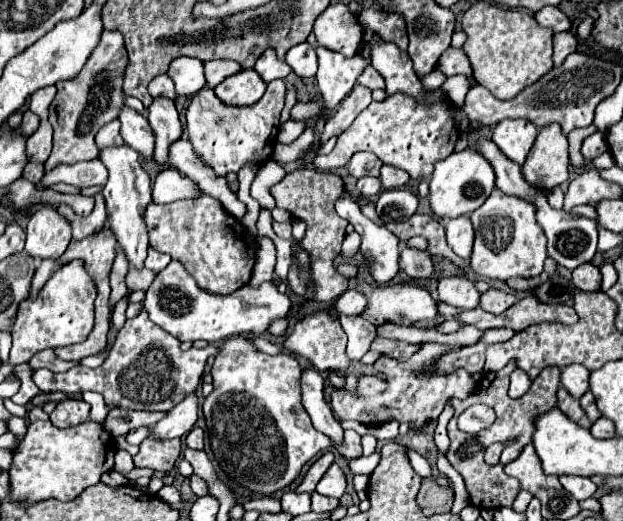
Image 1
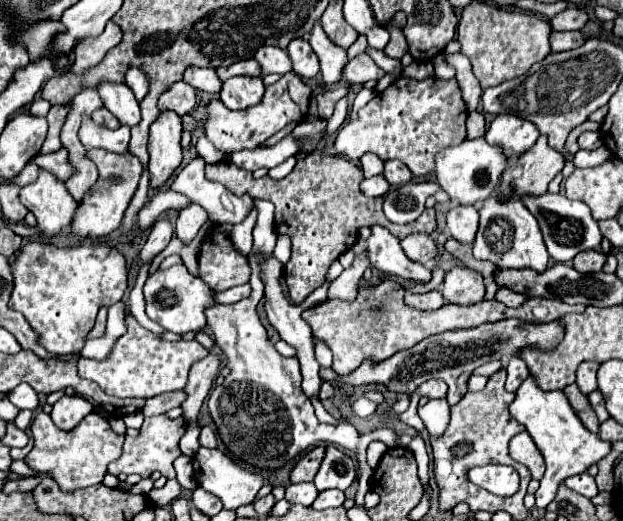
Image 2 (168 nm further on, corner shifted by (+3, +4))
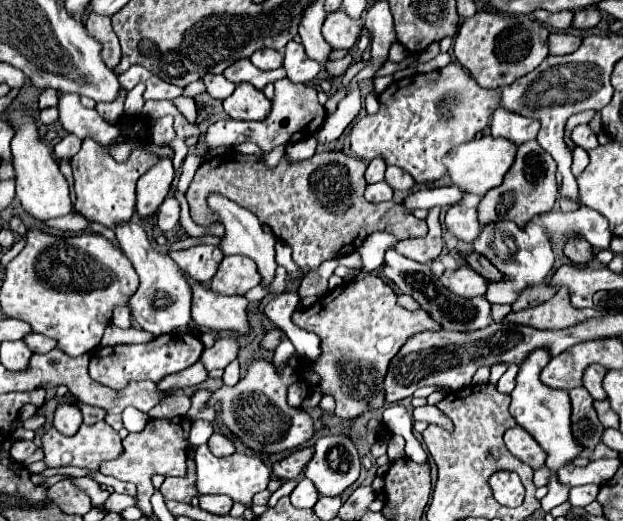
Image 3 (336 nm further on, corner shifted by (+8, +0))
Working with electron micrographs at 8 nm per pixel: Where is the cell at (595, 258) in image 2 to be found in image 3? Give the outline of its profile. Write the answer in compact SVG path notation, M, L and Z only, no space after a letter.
M583 238L569 240L569 242L565 244L563 254L565 254L573 264L579 264L579 266L583 266L583 264L587 266L587 264L595 258L593 248L591 248L591 246L589 246L589 242L585 242Z

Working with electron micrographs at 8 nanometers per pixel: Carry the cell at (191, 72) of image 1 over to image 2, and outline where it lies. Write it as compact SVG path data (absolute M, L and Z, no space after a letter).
M192 66L184 74L184 82L194 86L196 90L204 90L208 94L218 94L222 90L222 80L218 78L216 70L212 70L212 68L196 68L196 66Z

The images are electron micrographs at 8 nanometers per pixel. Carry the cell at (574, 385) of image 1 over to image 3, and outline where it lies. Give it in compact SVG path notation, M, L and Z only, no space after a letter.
M591 364L585 368L583 374L583 388L593 396L593 400L603 400L605 398L605 390L601 388L601 380L605 376L605 368L599 364Z

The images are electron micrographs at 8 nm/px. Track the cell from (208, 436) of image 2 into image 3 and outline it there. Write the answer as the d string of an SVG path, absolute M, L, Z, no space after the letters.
M217 432L211 434L207 446L209 446L209 450L211 450L215 456L229 456L229 454L235 452L233 444L231 444L225 436L221 436L221 434L217 434Z

